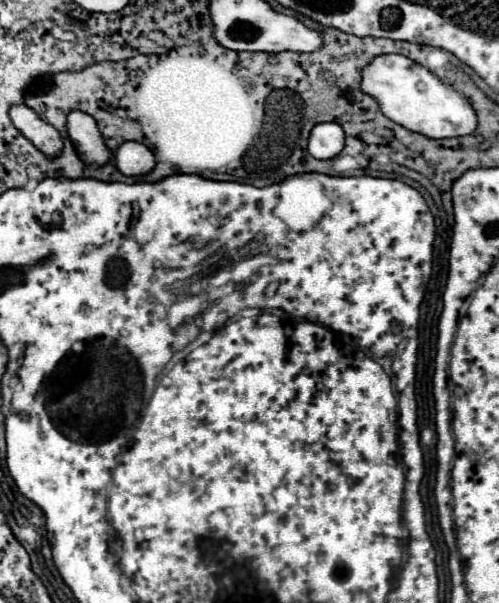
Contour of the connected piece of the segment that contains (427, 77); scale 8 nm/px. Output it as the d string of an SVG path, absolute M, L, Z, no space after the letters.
M376 55L360 71L360 77L362 93L370 95L388 119L406 127L408 131L422 133L430 139L448 139L470 135L476 129L476 113L470 103L458 91L454 91L454 87L444 85L432 71L410 61L404 55Z

